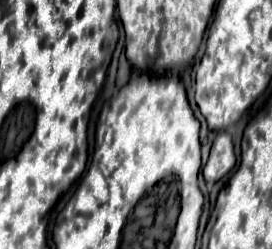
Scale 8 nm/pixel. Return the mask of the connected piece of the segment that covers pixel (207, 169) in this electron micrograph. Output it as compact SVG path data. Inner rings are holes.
M219 131L211 145L209 159L203 167L203 177L207 187L211 187L221 177L225 177L233 167L235 167L235 151L231 143L231 135L227 131Z

